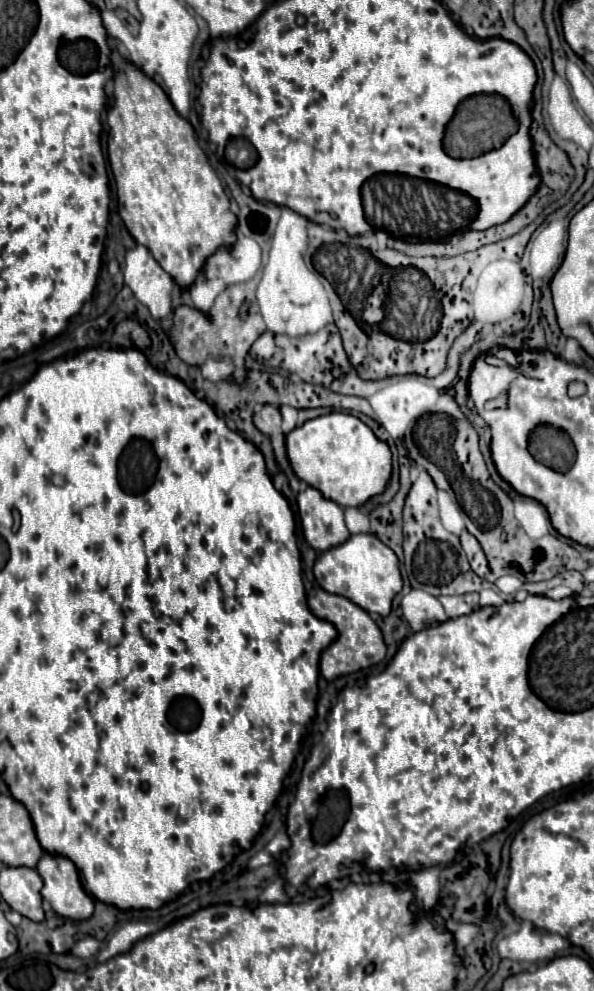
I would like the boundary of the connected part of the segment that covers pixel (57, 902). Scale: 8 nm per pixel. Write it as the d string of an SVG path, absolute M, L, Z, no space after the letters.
M44 854L40 858L36 870L38 870L38 874L44 880L44 886L42 886L40 894L42 894L44 900L48 900L52 904L56 914L60 914L62 918L68 918L68 920L88 920L94 914L94 900L84 892L84 888L80 884L78 870L68 858Z

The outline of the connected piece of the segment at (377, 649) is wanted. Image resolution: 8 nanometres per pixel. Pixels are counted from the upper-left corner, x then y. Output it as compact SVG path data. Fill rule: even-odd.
M312 588L308 592L308 606L314 612L314 616L332 622L336 626L336 630L338 630L338 638L320 656L320 672L322 672L322 676L326 680L334 680L334 678L338 678L342 674L352 674L352 672L364 670L364 668L384 660L386 644L382 640L382 632L376 626L376 622L368 616L368 612L362 610L358 604L350 602L344 596L330 594L330 592L322 590L322 588Z

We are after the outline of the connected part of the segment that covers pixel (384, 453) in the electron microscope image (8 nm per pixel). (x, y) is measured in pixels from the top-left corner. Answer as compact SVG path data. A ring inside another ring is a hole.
M344 412L318 416L294 428L286 436L286 452L296 476L342 508L362 506L368 498L382 494L392 474L392 452L388 444L376 438L360 418Z

